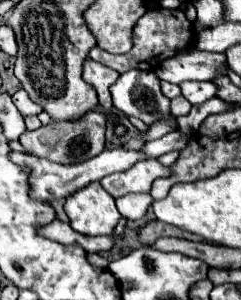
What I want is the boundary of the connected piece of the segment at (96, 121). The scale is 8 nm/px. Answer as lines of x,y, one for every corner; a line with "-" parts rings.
88,112
76,120
52,122
48,126
40,126
34,132
24,132
20,138
20,144
38,158
48,158
60,164
78,164
98,156
104,150
106,146
104,130
106,130
106,116
98,112

